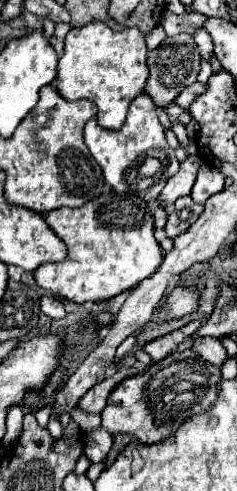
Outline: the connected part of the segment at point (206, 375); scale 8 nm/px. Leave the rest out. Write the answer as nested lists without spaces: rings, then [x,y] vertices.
[[[194,349],[170,353],[162,361],[148,365],[144,373],[126,377],[112,389],[108,403],[100,413],[102,429],[106,429],[110,435],[134,435],[140,443],[146,445],[158,443],[176,433],[176,429],[190,417],[212,409],[218,397],[220,379],[220,367],[208,365],[208,361],[204,361]]]

